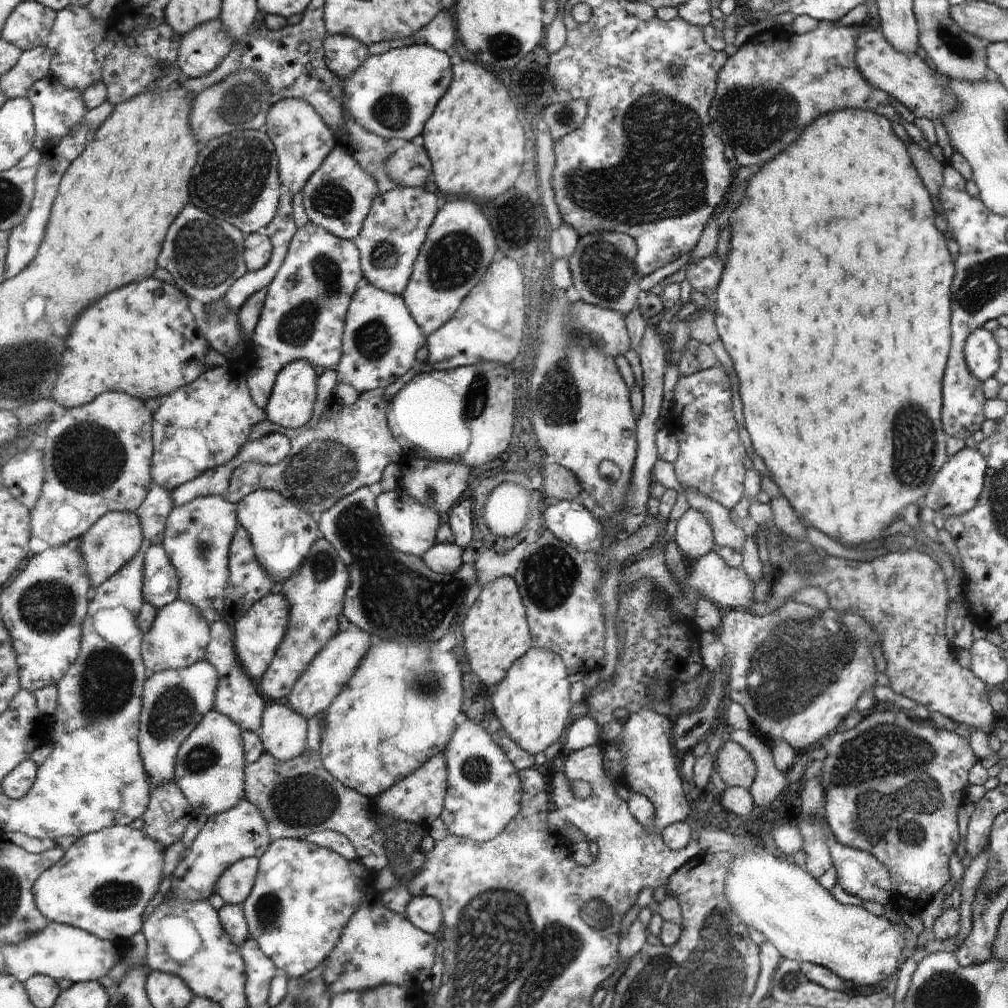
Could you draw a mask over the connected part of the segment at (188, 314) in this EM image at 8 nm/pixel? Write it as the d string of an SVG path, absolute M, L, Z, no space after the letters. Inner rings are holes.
M148 278L148 280L142 282L142 284L130 284L130 286L122 288L122 290L118 290L118 292L106 296L106 300L102 300L102 302L96 304L96 306L92 306L90 310L86 310L84 316L80 318L80 322L76 324L74 334L72 334L72 338L68 340L68 344L70 344L70 346L68 346L70 352L66 352L66 356L64 356L64 368L60 370L62 376L58 374L58 383L54 386L53 397L53 400L56 400L58 404L67 409L94 403L94 400L97 400L102 394L114 390L129 393L131 396L137 397L144 402L153 400L154 398L160 398L162 400L164 397L174 395L174 392L177 392L180 388L186 387L188 384L193 384L200 376L210 371L210 368L206 366L206 356L208 356L208 352L210 352L211 343L207 336L204 336L204 332L200 332L200 328L198 328L198 324L196 324L196 316L194 316L194 312L192 312L192 308L190 308L190 298L185 294L184 290L180 289L177 285L166 284L166 282L156 280L156 278Z

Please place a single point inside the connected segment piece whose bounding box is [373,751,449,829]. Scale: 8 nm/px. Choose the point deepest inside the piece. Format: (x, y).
(419, 799)

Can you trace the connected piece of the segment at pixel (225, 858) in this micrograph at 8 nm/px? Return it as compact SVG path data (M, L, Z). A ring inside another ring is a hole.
M245 800L229 812L208 818L203 831L197 836L187 858L178 866L168 897L175 896L182 902L209 900L216 893L218 880L226 875L234 864L249 857L260 859L272 843L269 824L261 809L252 801Z

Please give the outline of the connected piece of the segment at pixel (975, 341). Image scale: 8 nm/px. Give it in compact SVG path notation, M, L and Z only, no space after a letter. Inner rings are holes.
M984 328L974 330L966 338L963 350L968 370L982 383L986 378L997 375L998 368L1001 367L1001 348L990 332Z

